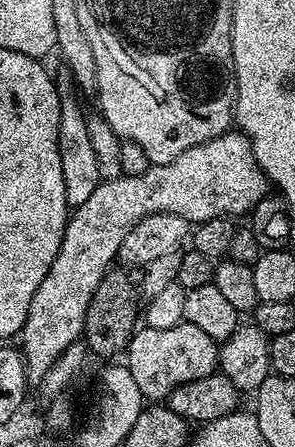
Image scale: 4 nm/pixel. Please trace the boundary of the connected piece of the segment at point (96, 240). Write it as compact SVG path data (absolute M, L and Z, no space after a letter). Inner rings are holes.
M235 129L228 130L226 135L213 137L201 145L193 145L193 149L185 149L185 153L181 153L181 157L177 157L172 163L153 165L145 173L123 174L120 179L102 180L86 199L85 205L70 212L61 249L57 251L53 265L49 265L45 281L41 281L37 293L33 293L33 301L29 301L29 313L21 332L21 350L23 359L27 362L28 380L43 380L45 373L53 369L57 357L61 357L61 353L69 349L69 345L80 342L89 301L93 301L97 285L101 285L104 273L112 270L113 264L118 260L125 237L129 237L129 233L138 223L145 221L145 217L168 211L186 219L188 224L198 225L210 219L246 216L267 194L269 180L253 157L251 140Z

